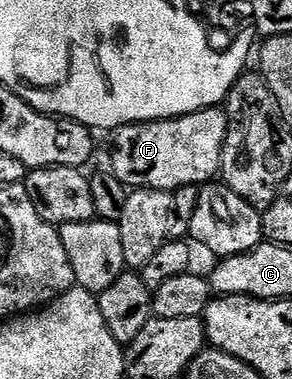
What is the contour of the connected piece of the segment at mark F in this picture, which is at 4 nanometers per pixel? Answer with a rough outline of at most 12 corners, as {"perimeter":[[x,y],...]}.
{"perimeter":[[220,106],[126,123],[111,170],[172,193],[218,178]]}

